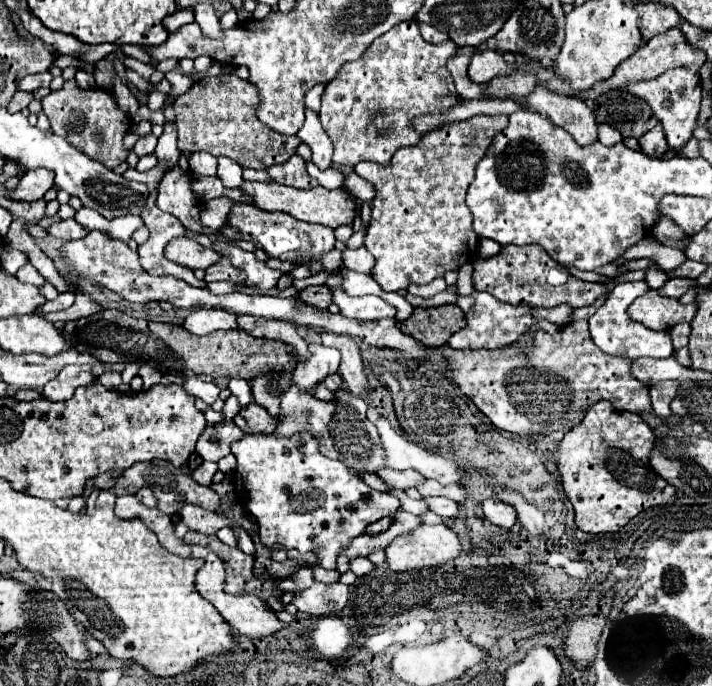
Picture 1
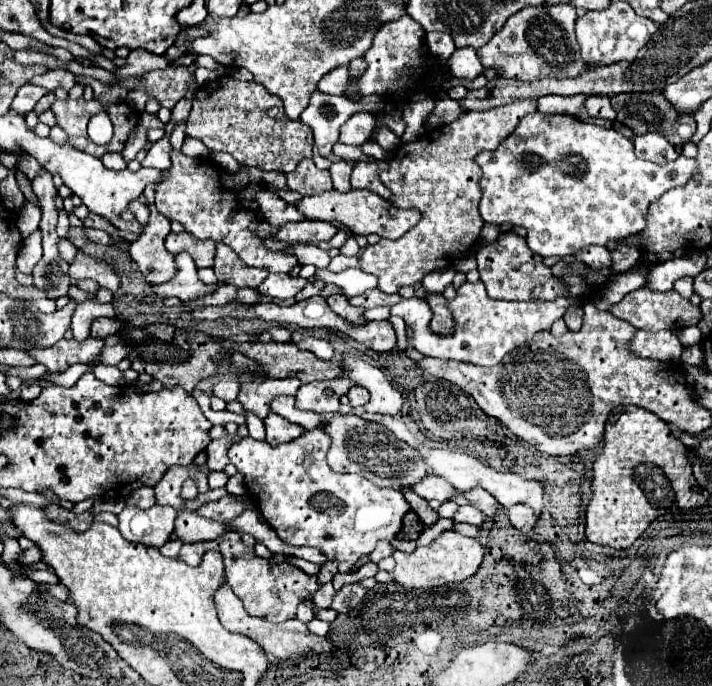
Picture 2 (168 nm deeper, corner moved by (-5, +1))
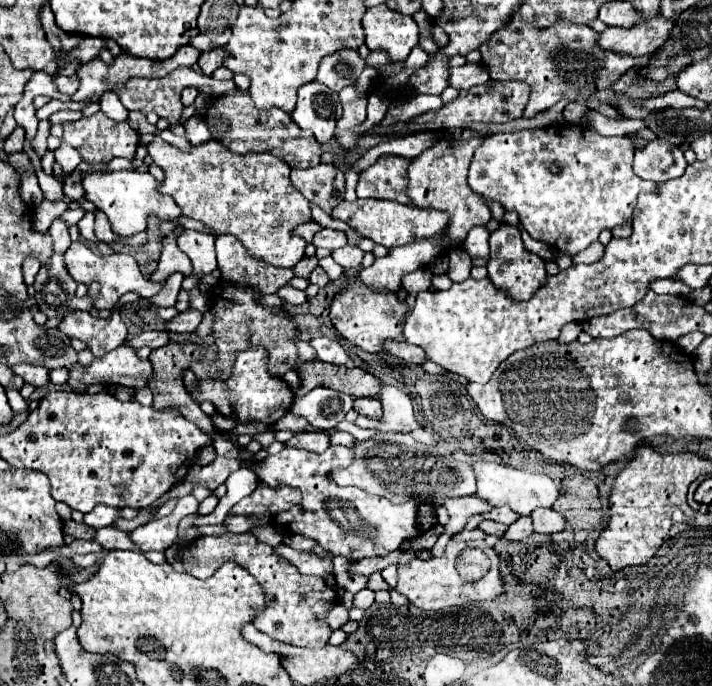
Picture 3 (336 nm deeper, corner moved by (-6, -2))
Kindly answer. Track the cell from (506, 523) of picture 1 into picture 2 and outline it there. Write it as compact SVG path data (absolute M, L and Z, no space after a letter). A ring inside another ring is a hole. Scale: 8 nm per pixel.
M518 504L518 506L510 506L506 510L508 514L508 520L514 528L518 528L520 532L528 532L534 524L536 524L536 516L532 512L532 508L524 506L524 504Z

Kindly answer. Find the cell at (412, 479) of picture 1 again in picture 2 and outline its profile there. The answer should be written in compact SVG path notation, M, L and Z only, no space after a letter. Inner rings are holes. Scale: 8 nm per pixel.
M424 476L422 480L418 480L414 486L412 486L412 492L416 492L418 496L426 498L426 500L432 500L436 498L438 502L446 502L450 496L456 494L454 488L450 488L450 482L446 482L442 476Z

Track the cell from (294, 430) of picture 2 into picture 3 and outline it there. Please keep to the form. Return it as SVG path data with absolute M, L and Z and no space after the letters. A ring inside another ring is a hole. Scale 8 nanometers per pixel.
M313 431L313 433L295 433L293 439L287 441L287 445L307 449L313 453L323 453L331 443L329 443L329 433Z

